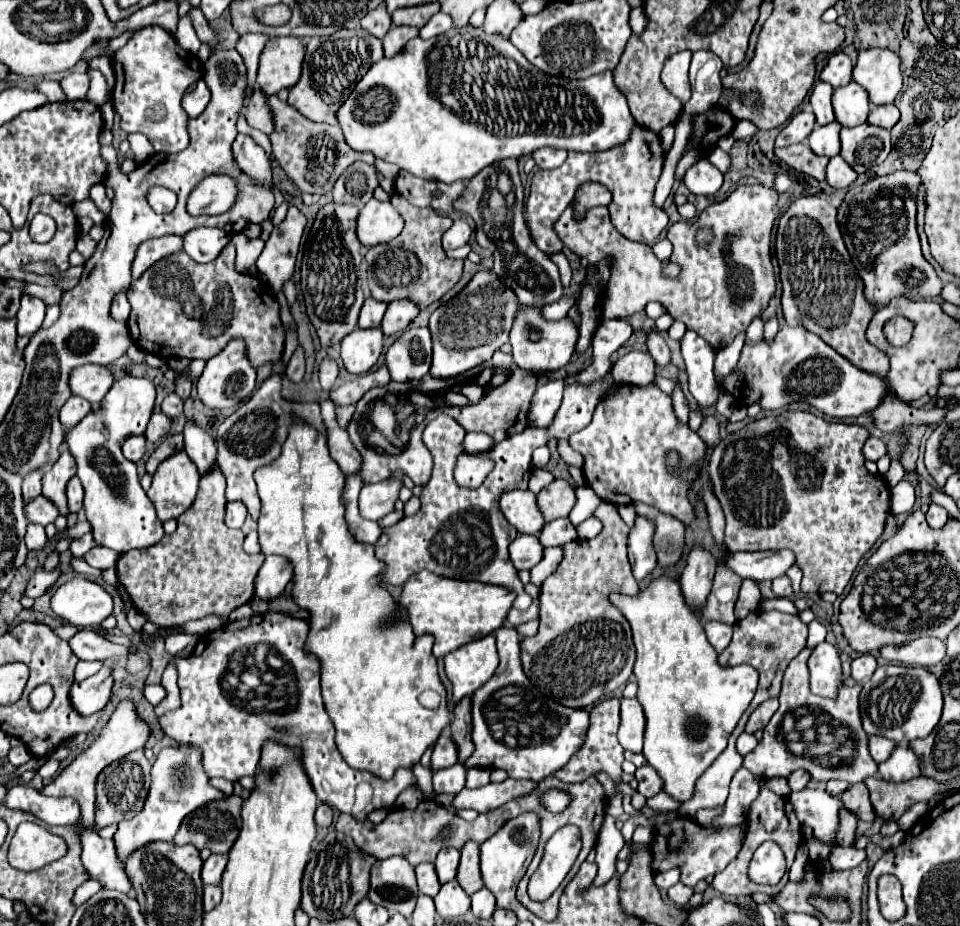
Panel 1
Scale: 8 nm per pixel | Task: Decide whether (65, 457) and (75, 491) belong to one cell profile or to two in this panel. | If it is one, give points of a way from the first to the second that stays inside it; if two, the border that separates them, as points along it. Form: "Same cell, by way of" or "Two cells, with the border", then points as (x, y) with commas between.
Two cells, with the border (69, 513), (69, 510), (67, 509), (67, 495), (65, 493), (65, 489), (67, 488), (68, 482), (76, 475)

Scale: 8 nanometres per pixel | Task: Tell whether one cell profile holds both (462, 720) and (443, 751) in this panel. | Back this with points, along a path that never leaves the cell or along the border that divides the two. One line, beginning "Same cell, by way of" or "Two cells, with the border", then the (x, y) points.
Two cells, with the border (449, 728), (451, 730), (453, 739), (455, 739), (456, 744), (459, 746), (458, 762)

